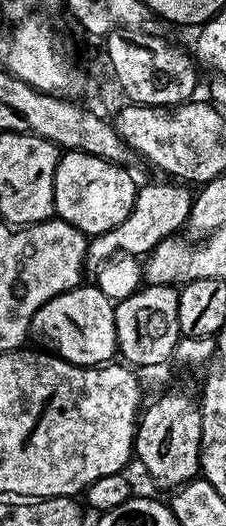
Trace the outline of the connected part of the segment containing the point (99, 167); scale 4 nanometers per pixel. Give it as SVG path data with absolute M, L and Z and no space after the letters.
M68 151L60 154L55 174L55 215L94 237L121 225L135 204L137 182L126 166L110 163L89 153Z

